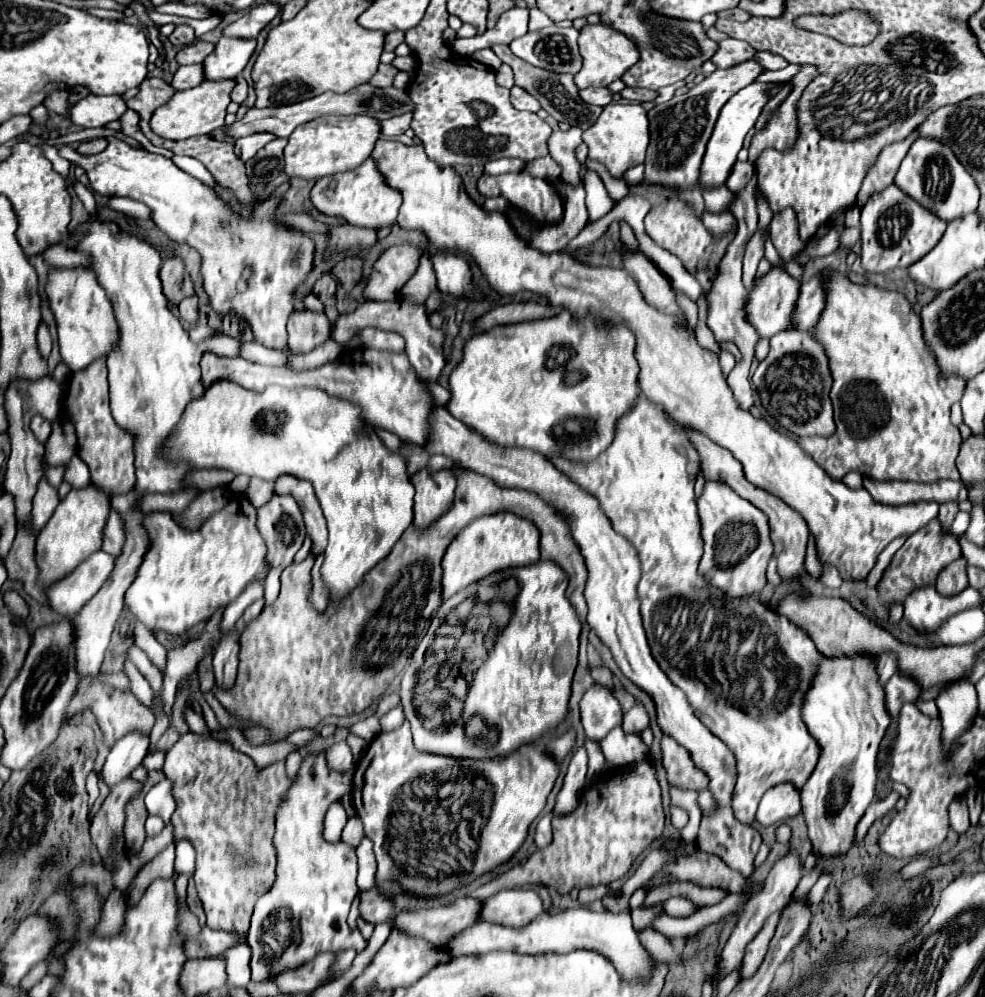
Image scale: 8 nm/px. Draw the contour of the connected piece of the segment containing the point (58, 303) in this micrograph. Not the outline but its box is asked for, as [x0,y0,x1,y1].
[45,267,115,371]

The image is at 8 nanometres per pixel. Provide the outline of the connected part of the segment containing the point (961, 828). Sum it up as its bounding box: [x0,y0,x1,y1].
[949,795,969,835]

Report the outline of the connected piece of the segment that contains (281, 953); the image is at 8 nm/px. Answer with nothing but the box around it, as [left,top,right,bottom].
[251,755,367,981]

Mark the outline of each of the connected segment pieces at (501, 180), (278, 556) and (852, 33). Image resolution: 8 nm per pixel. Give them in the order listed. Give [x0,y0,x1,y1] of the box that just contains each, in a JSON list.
[[477,171,563,225],[257,495,305,567],[795,9,879,46]]

